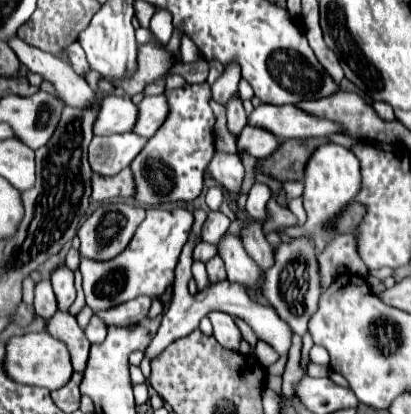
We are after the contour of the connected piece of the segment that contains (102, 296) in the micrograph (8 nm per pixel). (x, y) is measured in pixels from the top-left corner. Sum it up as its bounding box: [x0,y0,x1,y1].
[80,209,194,313]

